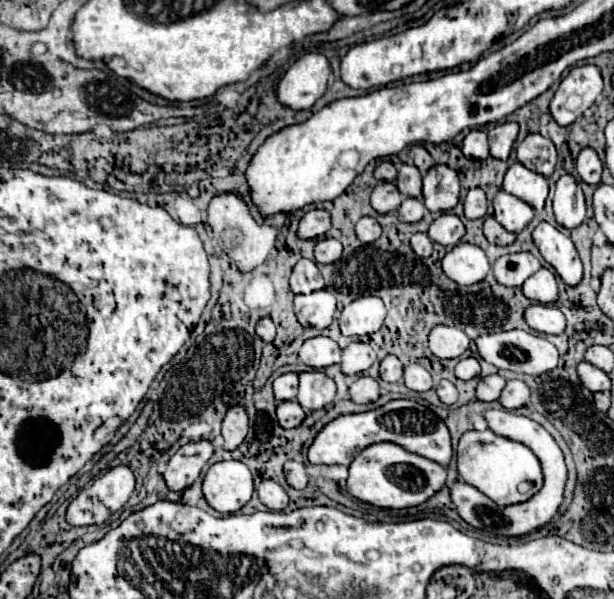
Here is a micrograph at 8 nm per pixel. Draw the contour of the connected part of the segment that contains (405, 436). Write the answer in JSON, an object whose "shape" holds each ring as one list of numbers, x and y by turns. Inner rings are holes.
{"shape":[[391,400,381,408,363,412,363,414,345,414,329,422,313,440,309,448,309,462,311,464,343,464,349,466,355,456,365,450,371,444,377,442,393,442,405,448,407,452,413,452,417,456,429,458,441,466,449,466,453,458,453,448,451,448,451,436,445,426,445,422,431,412,427,406,417,404,415,400]]}

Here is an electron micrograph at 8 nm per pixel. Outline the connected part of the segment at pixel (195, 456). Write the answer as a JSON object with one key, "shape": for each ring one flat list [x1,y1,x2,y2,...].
{"shape":[[207,440,181,446,177,454,171,456,167,470,163,472,167,488,173,492,183,492,189,486,193,486,193,482,199,478,211,454,213,454,213,446]]}

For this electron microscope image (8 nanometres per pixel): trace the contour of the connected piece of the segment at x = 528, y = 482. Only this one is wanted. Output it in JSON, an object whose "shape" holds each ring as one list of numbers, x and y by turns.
{"shape":[[469,430,457,446,457,468,463,482,475,486,499,506,527,502,543,486,543,470,539,458,521,442,497,436,491,430]]}

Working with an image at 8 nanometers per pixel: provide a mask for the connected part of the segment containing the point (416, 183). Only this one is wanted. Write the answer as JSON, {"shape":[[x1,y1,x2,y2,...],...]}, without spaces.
{"shape":[[403,164,399,174,397,174,395,184,397,184,401,194,413,196,413,198,421,198,421,172,417,170,417,166]]}

